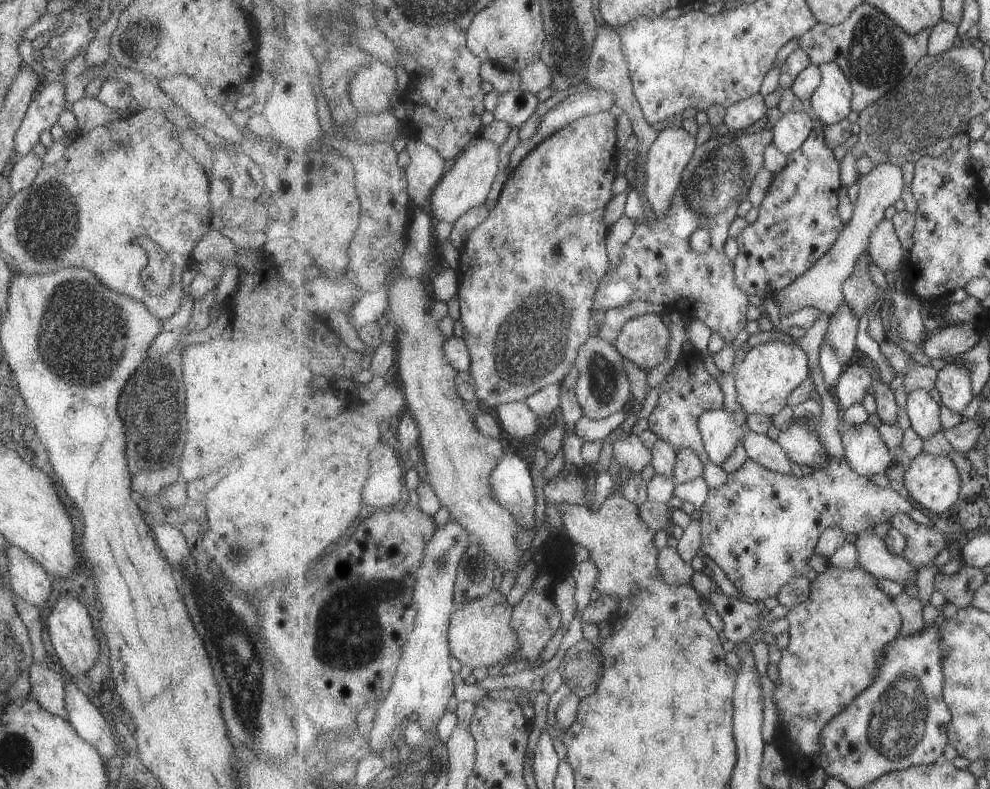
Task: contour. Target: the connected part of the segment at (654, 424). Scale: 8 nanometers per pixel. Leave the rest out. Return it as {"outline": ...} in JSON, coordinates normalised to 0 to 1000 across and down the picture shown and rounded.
{"outline":[[[689,447],[686,459],[668,484],[668,499],[664,515],[656,527],[657,544],[666,554],[677,560],[682,568],[701,569],[709,580],[711,592],[718,586],[707,544],[707,530],[711,522],[730,518],[733,499],[729,487],[720,479],[706,450]]]}

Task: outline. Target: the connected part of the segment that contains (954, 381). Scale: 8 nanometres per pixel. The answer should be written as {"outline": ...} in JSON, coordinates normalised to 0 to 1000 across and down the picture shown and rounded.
{"outline":[[[955,461],[946,471],[944,489],[951,499],[951,510],[964,522],[975,520],[983,507],[983,484],[972,464]]]}

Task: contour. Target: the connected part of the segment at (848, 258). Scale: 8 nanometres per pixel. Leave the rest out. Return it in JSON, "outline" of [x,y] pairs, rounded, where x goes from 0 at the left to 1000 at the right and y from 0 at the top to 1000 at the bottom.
{"outline":[[[888,207],[878,221],[870,223],[868,231],[867,255],[862,261],[862,272],[855,284],[855,289],[852,290],[851,299],[846,302],[839,317],[823,333],[819,342],[781,375],[788,385],[789,399],[799,399],[807,395],[807,392],[823,389],[840,402],[855,383],[852,359],[863,346],[872,319],[877,318],[883,292],[894,278],[894,266],[902,261],[912,248],[912,236],[914,236],[912,213],[902,207]]]}

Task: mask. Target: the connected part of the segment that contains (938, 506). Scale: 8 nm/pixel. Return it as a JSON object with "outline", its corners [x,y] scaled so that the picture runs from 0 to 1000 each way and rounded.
{"outline":[[[931,573],[928,578],[915,587],[916,594],[913,601],[913,611],[918,625],[924,635],[928,636],[939,648],[951,651],[959,646],[970,630],[972,622],[972,603],[967,589],[960,578]]]}

